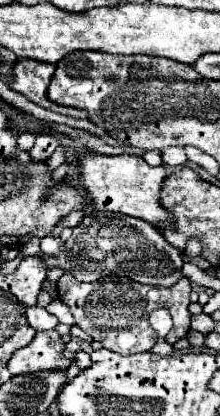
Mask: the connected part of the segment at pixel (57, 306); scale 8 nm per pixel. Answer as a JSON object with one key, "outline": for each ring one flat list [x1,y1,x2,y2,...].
{"outline":[[53,299,49,305,47,305,47,311,51,313,51,315,55,315,61,323,67,323,67,325,75,325,75,321,73,321,73,315,71,315,71,311,69,311,69,307,61,301,61,299]]}

